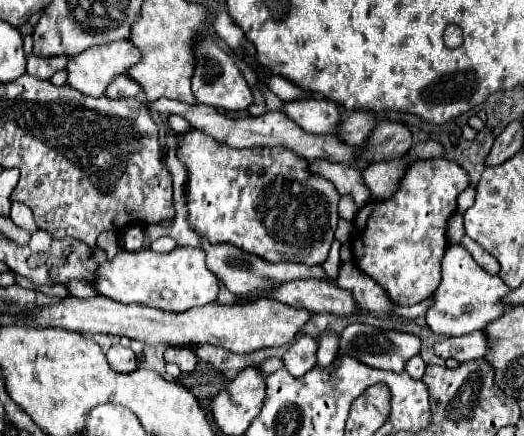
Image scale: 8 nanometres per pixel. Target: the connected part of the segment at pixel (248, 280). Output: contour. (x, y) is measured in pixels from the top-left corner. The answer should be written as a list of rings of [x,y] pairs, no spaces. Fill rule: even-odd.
[[[201,237],[201,249],[207,255],[207,267],[209,271],[213,271],[217,275],[217,279],[237,297],[247,297],[251,293],[257,291],[267,291],[271,287],[277,287],[285,281],[291,279],[309,279],[309,277],[317,277],[317,279],[327,279],[325,271],[321,267],[307,267],[307,265],[299,265],[299,263],[267,263],[263,259],[259,259],[257,255],[251,255],[247,251],[241,251],[239,247],[233,245],[219,245],[219,243],[209,243],[205,237]]]

